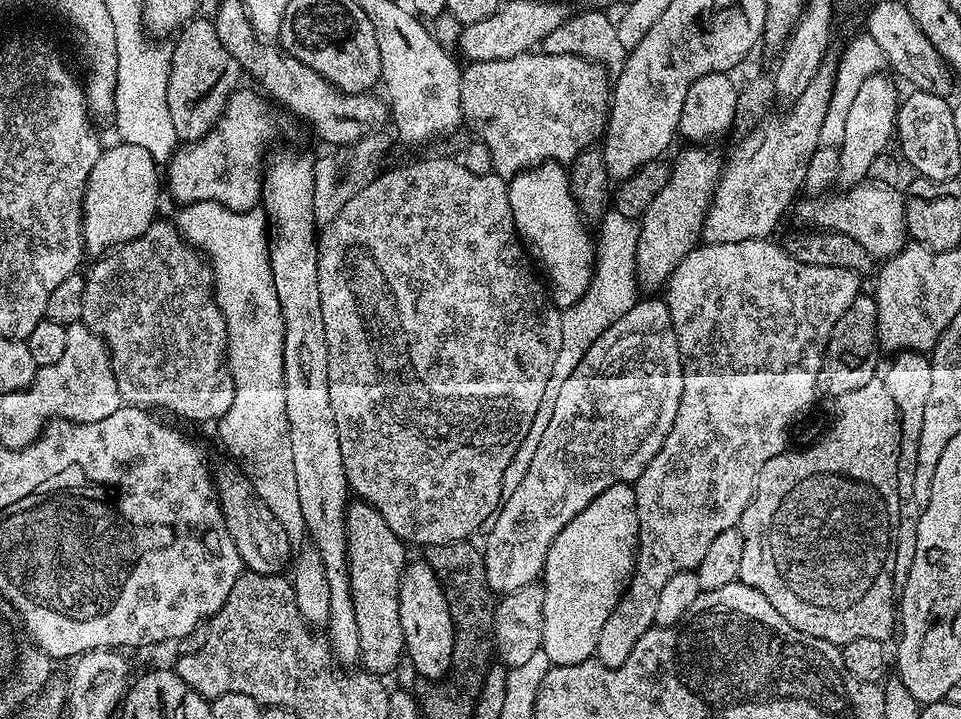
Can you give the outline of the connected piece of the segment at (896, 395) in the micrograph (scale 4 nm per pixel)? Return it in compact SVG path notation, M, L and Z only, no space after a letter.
M901 352L895 357L896 360L888 368L888 376L883 377L885 386L890 390L890 395L894 398L894 406L898 406L898 414L900 415L900 450L901 456L898 458L898 498L900 499L900 517L898 518L898 530L896 531L896 557L894 558L894 586L897 590L902 590L908 581L908 571L914 562L914 554L916 553L916 543L918 542L918 522L920 521L920 514L922 509L918 506L918 502L914 502L914 470L918 470L918 458L914 455L918 450L918 440L922 438L922 421L926 415L926 402L930 399L930 386L932 385L932 361L927 355L919 352Z

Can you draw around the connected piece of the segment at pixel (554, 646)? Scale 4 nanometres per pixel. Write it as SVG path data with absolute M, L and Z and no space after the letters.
M631 483L610 486L582 514L578 514L554 538L546 554L542 573L542 649L549 655L552 666L580 664L593 659L598 646L598 634L606 626L606 618L618 606L636 568L636 549L640 547L640 523L636 509L636 490Z

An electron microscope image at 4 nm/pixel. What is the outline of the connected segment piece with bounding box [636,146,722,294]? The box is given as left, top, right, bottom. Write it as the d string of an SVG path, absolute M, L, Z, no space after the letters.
M684 146L680 157L670 164L668 181L639 217L638 242L636 243L636 283L645 293L652 294L655 288L663 289L672 277L676 264L687 252L692 251L694 241L702 232L702 221L712 201L712 191L720 181L722 160L704 146Z

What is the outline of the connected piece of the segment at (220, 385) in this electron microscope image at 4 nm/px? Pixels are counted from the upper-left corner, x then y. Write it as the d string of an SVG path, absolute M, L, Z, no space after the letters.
M154 222L141 236L117 244L99 257L84 276L81 321L107 345L121 389L149 388L156 392L159 388L173 388L194 415L216 422L230 410L236 393L226 359L228 327L213 293L206 287L205 277L203 280L196 273L191 254L189 245L172 222Z

